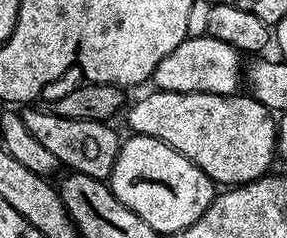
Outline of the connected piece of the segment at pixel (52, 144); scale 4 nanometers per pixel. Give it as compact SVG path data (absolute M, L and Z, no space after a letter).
M27 108L22 111L25 128L29 133L37 138L49 150L53 152L53 156L57 158L58 163L61 163L68 171L76 174L84 174L85 176L93 176L104 180L110 179L113 172L113 164L119 155L119 147L121 145L120 135L115 135L113 125L107 122L90 122L85 119L66 119L65 116L59 116L51 113L50 109L31 110L35 108Z

